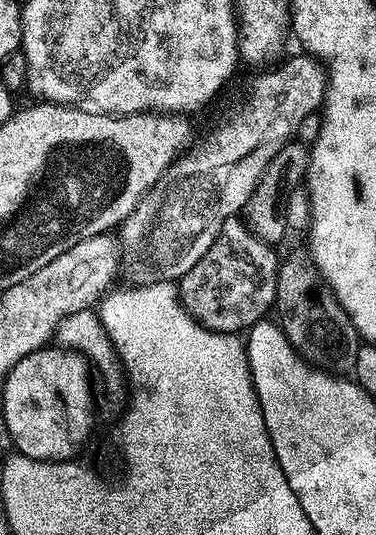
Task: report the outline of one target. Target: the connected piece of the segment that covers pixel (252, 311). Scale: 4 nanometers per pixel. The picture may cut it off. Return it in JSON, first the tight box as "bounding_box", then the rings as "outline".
{"bounding_box":[178,219,278,333],"outline":[[[243,219],[225,222],[214,246],[178,281],[180,303],[197,324],[212,332],[243,333],[273,311],[278,275],[277,249],[264,244]]]}

